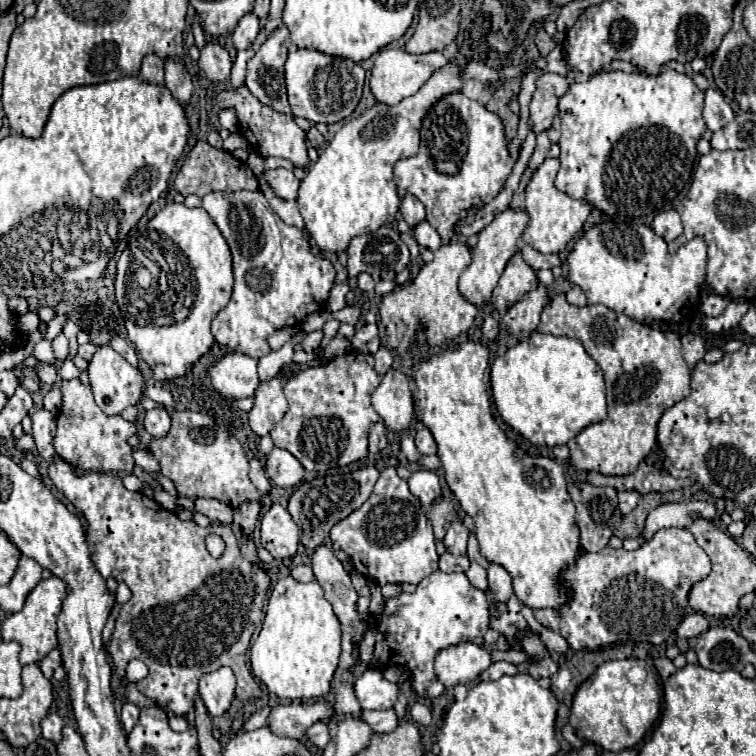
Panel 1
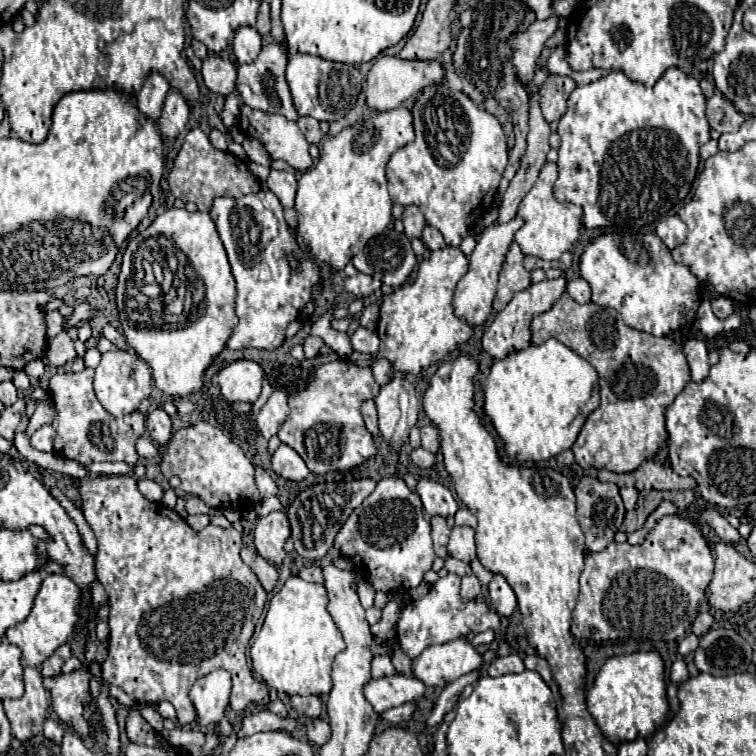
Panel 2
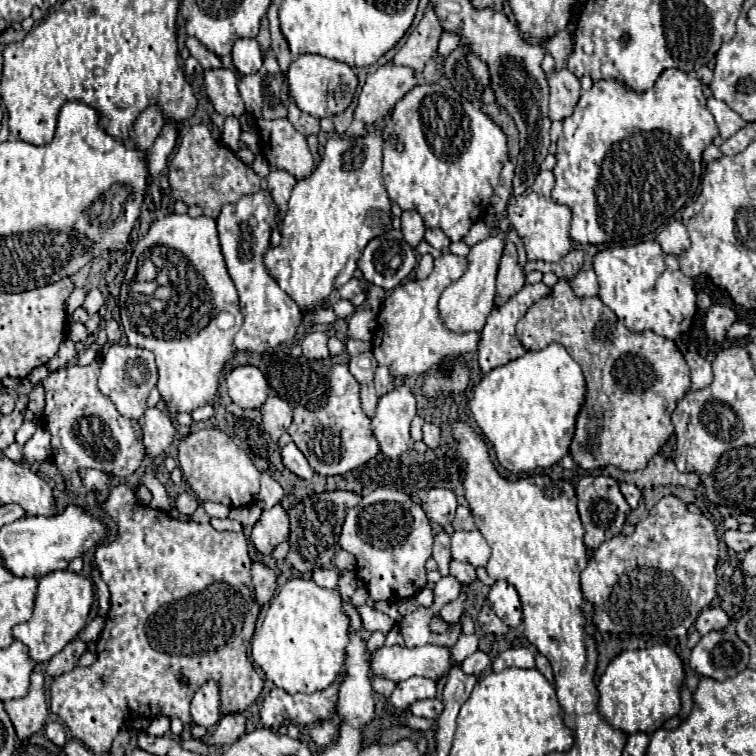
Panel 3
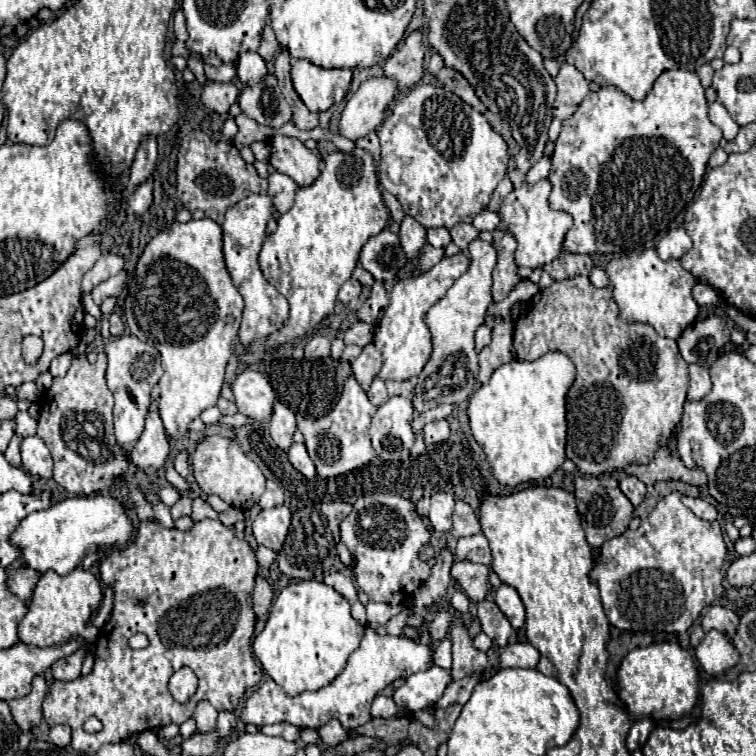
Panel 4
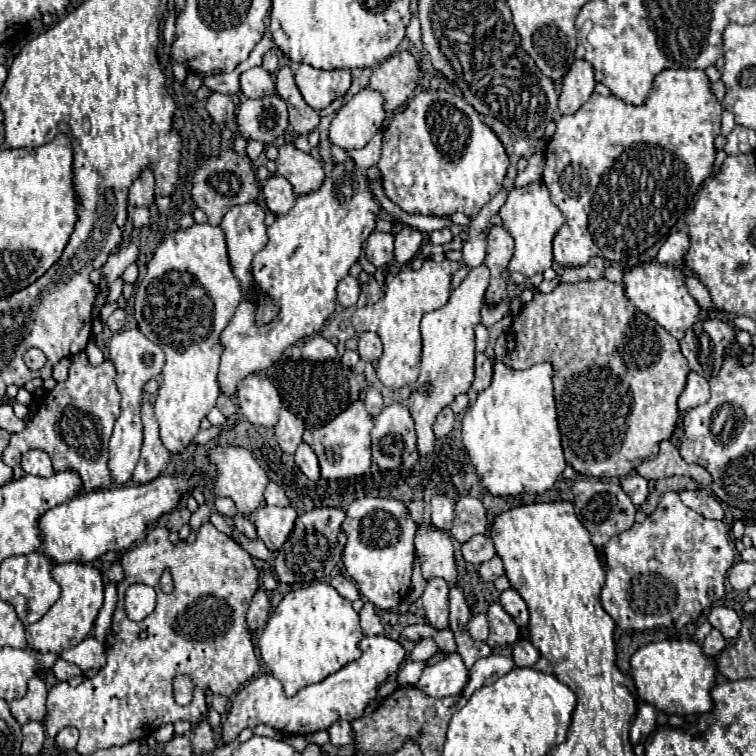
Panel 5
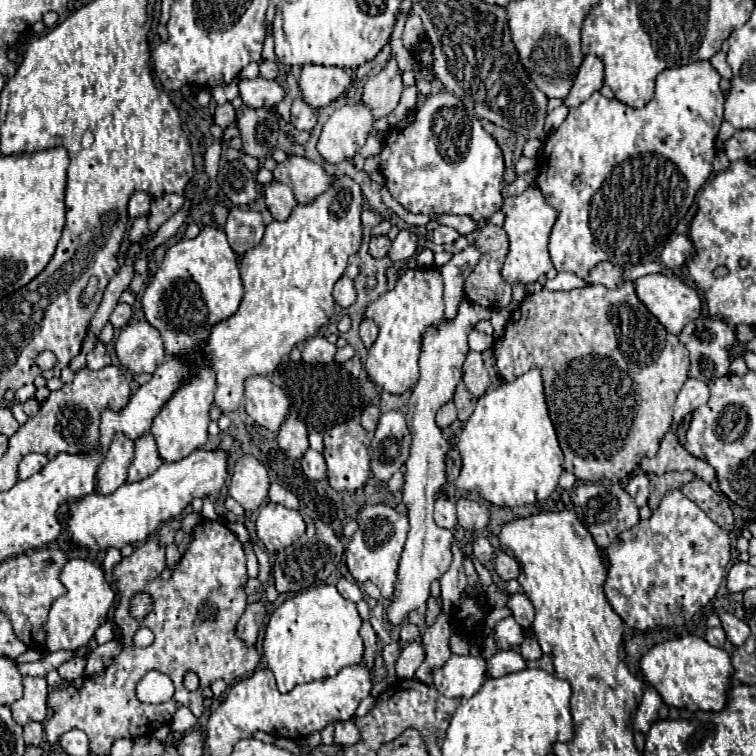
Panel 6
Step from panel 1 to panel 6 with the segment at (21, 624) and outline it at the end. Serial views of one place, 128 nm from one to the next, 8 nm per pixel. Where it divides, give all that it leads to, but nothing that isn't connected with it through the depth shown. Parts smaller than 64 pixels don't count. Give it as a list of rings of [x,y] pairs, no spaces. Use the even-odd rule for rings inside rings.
[[[72,558],[64,566],[60,580],[68,592],[62,598],[58,598],[50,608],[50,616],[46,622],[46,648],[48,648],[48,652],[86,648],[90,644],[96,628],[106,622],[108,612],[112,610],[114,598],[116,598],[112,586],[104,578],[102,568],[88,562],[88,560],[82,560],[82,558]]]

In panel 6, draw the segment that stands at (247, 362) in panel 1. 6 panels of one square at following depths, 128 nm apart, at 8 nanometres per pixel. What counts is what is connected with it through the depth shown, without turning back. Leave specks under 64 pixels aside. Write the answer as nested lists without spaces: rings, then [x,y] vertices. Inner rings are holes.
[[[250,376],[246,380],[244,406],[248,416],[270,432],[278,432],[290,410],[290,402],[284,390],[272,384],[266,376]]]

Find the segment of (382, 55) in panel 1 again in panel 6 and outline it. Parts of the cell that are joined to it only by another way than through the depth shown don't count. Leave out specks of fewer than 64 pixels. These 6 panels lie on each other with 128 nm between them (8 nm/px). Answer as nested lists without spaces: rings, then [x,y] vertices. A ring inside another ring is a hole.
[[[348,104],[338,108],[322,128],[316,144],[318,154],[328,164],[338,164],[352,158],[366,144],[372,124],[374,118],[364,104]]]

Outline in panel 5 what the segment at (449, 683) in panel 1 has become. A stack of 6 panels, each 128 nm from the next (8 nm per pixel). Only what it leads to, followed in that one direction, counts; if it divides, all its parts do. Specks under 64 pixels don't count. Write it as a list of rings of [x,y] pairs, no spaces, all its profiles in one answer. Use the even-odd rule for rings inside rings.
[[[366,636],[360,642],[360,650],[362,656],[358,660],[346,664],[342,670],[330,674],[326,680],[318,684],[304,686],[292,698],[284,696],[282,684],[272,674],[256,676],[236,692],[232,706],[226,714],[226,720],[222,722],[222,734],[220,734],[222,742],[224,744],[234,742],[244,728],[254,728],[256,724],[266,724],[282,734],[304,736],[318,730],[328,730],[332,722],[336,722],[338,718],[352,722],[364,716],[364,708],[368,702],[374,700],[378,686],[384,684],[388,676],[394,674],[402,664],[404,648],[386,636]]]

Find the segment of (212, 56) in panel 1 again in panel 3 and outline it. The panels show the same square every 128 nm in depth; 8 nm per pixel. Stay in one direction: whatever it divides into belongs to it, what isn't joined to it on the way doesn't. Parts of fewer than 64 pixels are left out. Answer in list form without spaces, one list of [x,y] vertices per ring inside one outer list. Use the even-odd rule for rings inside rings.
[[[208,70],[204,74],[204,90],[218,114],[238,118],[246,112],[238,92],[238,76],[232,70]]]

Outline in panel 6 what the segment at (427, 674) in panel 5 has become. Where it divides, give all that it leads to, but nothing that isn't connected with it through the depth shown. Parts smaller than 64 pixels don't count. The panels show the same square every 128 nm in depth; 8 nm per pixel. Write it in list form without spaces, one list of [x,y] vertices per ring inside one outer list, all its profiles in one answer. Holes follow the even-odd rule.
[[[452,654],[450,660],[434,674],[434,686],[448,698],[470,698],[474,696],[482,684],[488,680],[488,666],[482,656],[458,656]]]

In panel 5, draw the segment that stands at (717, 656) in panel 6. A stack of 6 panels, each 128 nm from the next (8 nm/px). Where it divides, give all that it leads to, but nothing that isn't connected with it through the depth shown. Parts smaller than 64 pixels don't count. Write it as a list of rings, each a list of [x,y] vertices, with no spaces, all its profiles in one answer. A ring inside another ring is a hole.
[[[664,640],[652,642],[640,648],[632,658],[632,678],[636,684],[638,698],[654,704],[666,714],[704,714],[712,710],[710,690],[716,682],[718,658],[706,656],[696,640]]]

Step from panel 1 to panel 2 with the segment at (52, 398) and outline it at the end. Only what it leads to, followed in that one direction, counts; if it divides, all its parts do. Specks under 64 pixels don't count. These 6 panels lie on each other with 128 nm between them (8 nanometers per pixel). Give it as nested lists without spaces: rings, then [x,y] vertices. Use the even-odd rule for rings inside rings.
[[[48,398],[42,400],[42,402],[38,402],[36,412],[29,419],[29,424],[25,431],[26,435],[31,437],[39,427],[44,426],[44,424],[50,424],[52,418],[54,418],[54,406],[52,406],[52,402]]]

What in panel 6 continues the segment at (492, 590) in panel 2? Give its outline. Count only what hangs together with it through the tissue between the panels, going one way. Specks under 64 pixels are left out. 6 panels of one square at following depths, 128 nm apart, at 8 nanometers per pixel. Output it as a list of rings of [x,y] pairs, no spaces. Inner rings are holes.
[[[514,594],[508,602],[508,606],[512,608],[512,614],[514,614],[514,620],[524,628],[528,630],[532,626],[532,620],[534,620],[534,604],[528,600],[526,594]]]

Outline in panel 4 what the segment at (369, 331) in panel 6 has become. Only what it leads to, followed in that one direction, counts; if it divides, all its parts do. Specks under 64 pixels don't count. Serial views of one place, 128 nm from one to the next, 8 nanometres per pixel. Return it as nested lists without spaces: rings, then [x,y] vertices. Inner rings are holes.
[[[368,344],[362,348],[362,354],[352,362],[352,370],[354,370],[354,378],[358,380],[358,384],[368,390],[370,382],[374,380],[374,376],[380,372],[382,368],[382,354],[378,352],[378,348],[374,344]]]

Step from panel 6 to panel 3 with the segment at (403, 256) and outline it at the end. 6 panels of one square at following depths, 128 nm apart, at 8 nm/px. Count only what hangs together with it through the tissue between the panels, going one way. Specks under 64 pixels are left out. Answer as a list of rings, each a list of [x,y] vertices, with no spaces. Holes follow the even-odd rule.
[[[402,212],[402,234],[404,234],[404,240],[416,248],[422,240],[424,240],[424,222],[420,218],[418,212]]]

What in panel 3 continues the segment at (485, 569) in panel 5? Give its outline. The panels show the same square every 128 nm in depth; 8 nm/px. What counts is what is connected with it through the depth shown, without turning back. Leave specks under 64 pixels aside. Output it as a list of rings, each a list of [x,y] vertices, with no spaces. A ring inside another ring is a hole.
[[[452,560],[450,564],[450,574],[462,584],[462,586],[470,586],[472,582],[476,582],[476,568],[468,562],[458,562],[458,560]]]

